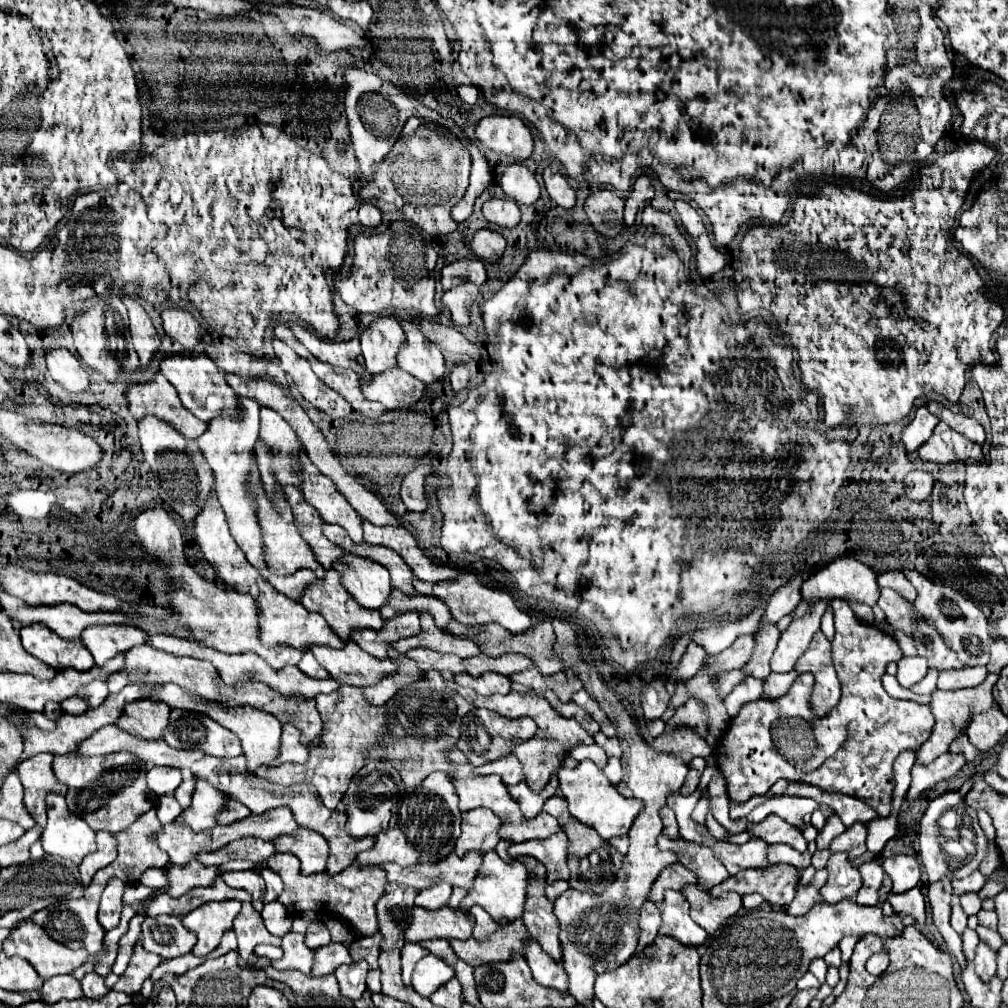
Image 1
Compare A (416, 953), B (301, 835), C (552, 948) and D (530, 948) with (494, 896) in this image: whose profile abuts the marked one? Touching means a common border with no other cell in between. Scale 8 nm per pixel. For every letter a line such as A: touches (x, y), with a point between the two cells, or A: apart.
A: apart
B: apart
C: touches (526, 885)
D: apart

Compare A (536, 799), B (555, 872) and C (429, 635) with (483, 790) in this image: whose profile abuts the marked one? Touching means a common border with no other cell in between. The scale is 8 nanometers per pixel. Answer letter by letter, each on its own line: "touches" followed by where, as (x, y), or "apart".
A: touches (520, 807)
B: touches (537, 839)
C: apart

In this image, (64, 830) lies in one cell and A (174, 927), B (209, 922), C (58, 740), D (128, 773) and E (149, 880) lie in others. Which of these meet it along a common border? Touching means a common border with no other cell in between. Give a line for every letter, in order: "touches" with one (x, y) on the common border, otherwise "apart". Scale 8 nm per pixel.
A: apart
B: apart
C: apart
D: touches (77, 815)
E: apart

